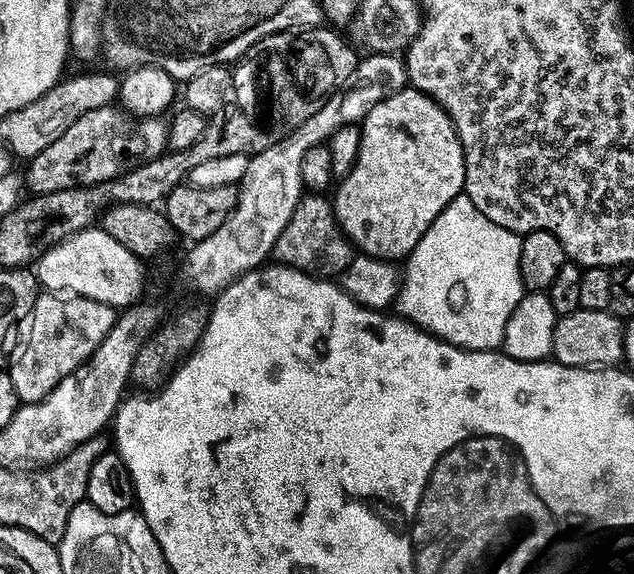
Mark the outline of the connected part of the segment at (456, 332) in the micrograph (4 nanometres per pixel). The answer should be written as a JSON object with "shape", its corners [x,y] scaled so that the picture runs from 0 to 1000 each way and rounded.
{"shape":[[[718,348],[675,390],[656,434],[647,486],[637,491],[639,538],[719,596],[784,605],[826,510],[817,415],[776,397],[738,355]]]}

